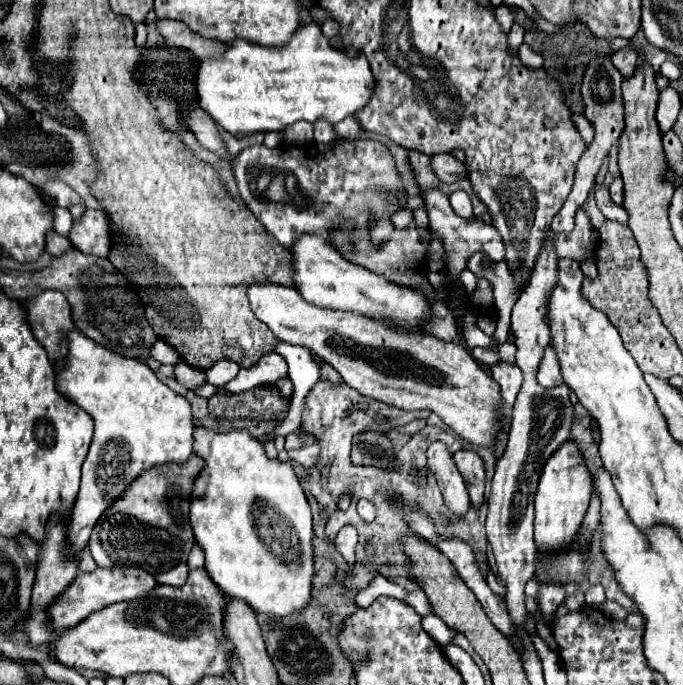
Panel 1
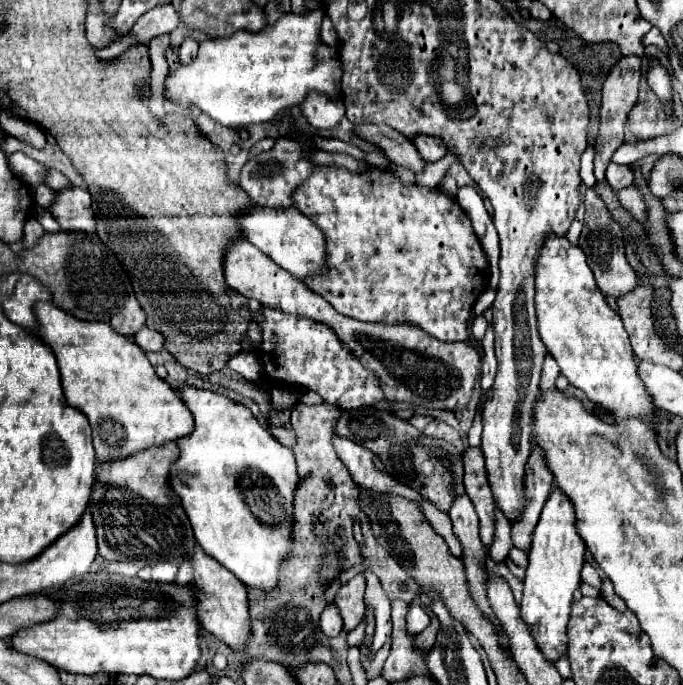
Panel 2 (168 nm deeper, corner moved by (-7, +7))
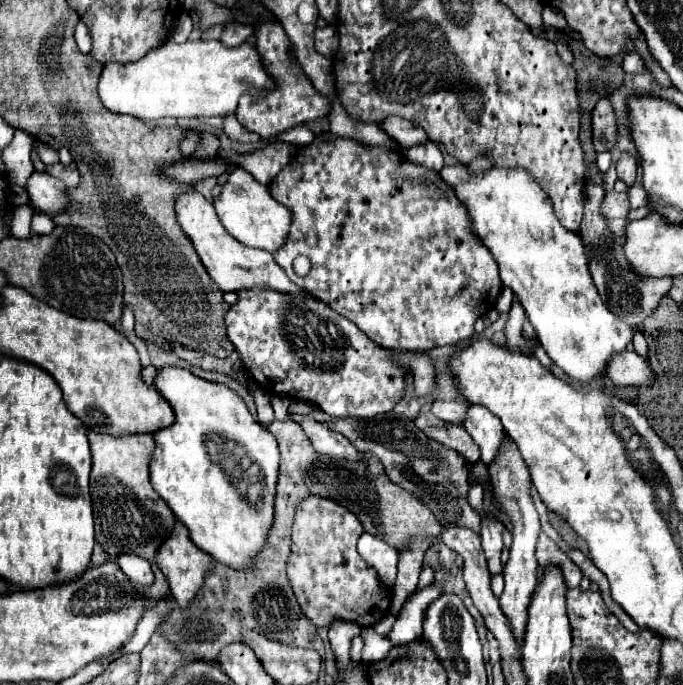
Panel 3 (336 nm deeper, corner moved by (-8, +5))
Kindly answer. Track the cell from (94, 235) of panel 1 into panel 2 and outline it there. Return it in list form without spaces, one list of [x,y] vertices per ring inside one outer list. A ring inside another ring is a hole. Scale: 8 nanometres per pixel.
[[[69,184],[55,192],[57,198],[47,208],[59,222],[61,230],[81,230],[95,232],[95,216],[91,210],[91,196],[87,190]]]

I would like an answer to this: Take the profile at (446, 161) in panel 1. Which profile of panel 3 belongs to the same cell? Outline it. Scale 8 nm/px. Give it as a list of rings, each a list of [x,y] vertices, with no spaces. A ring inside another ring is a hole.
[[[388,118],[384,124],[382,124],[384,132],[390,134],[402,148],[412,148],[412,146],[418,146],[418,144],[426,144],[428,142],[428,134],[416,126],[414,122],[408,122],[404,118]]]

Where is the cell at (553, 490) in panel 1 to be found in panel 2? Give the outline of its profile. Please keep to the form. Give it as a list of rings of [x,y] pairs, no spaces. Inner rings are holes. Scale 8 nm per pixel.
[[[551,492],[547,504],[543,506],[539,524],[533,532],[521,602],[521,618],[529,626],[537,648],[551,664],[555,664],[563,654],[567,654],[567,620],[573,602],[573,592],[581,584],[579,574],[585,562],[583,556],[585,546],[575,528],[575,512],[571,510],[571,502],[561,492]]]

